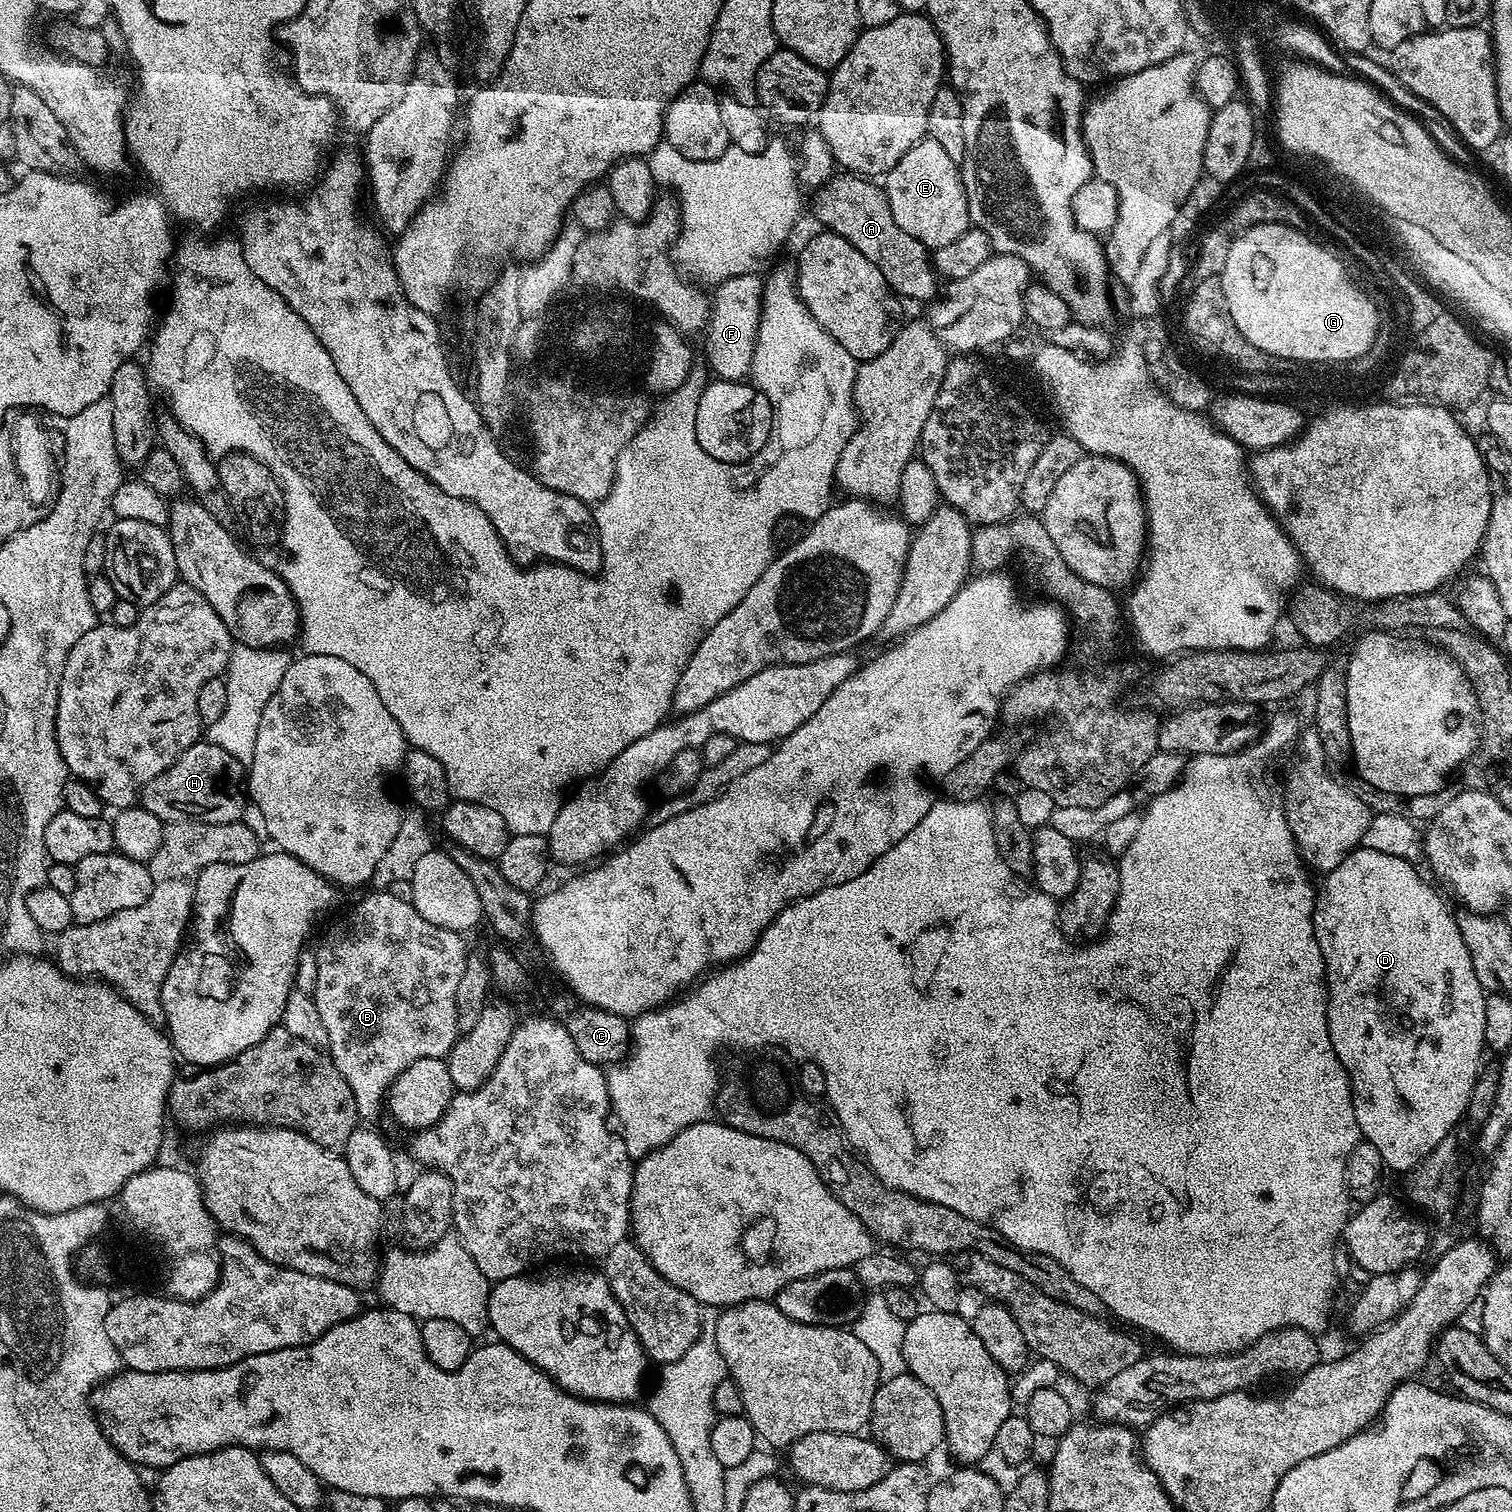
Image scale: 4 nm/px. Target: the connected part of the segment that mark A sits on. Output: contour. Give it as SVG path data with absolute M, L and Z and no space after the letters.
M836 174L815 189L813 196L816 197L812 200L812 212L820 226L846 238L866 262L880 271L897 297L925 302L937 299L938 277L931 265L929 249L918 242L918 238L910 238L910 234L894 222L894 214L890 214L888 199L879 183L863 176Z

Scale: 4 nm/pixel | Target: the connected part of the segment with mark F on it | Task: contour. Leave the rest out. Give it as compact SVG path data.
M757 273L734 275L715 285L713 292L704 324L707 369L712 370L717 379L741 381L751 373L753 348L760 325L761 298L764 296L763 279Z

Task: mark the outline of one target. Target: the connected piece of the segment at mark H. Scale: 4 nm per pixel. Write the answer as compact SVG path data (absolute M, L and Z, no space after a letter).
M197 742L188 747L169 768L162 770L158 778L146 782L146 786L140 792L138 804L165 822L193 820L203 824L229 824L243 817L244 800L246 804L245 765L240 764L238 758L234 758L232 754L226 754L222 746Z

